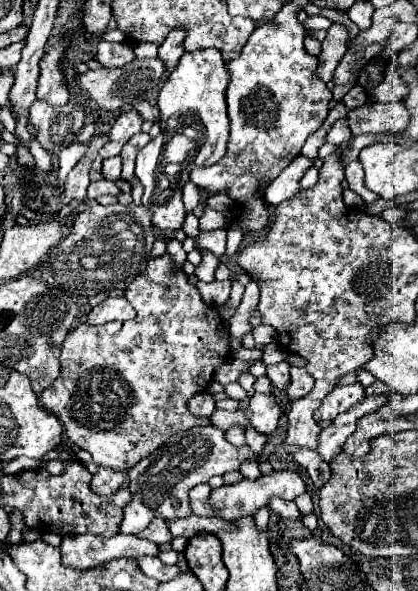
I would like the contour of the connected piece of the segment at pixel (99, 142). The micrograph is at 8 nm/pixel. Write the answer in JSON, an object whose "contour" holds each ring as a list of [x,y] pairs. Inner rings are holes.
{"contour":[[[97,135],[89,143],[89,151],[81,157],[81,161],[71,169],[63,183],[63,205],[69,205],[71,201],[83,201],[87,195],[87,185],[89,185],[89,169],[91,163],[97,157],[97,151],[107,143],[107,135]]]}

